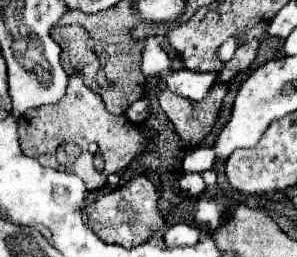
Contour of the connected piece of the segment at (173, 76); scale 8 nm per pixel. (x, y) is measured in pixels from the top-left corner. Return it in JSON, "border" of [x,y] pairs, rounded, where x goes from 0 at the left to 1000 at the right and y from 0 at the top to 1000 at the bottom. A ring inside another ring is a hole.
{"border":[[[606,268],[606,276],[579,276],[559,307],[559,339],[606,370],[606,377],[626,377],[626,385],[646,385],[646,393],[667,393],[667,385],[687,385],[694,362],[707,354],[707,339],[727,323],[734,292],[714,284],[714,276],[694,276],[694,284],[667,284],[667,276],[626,276],[626,268]]]}

